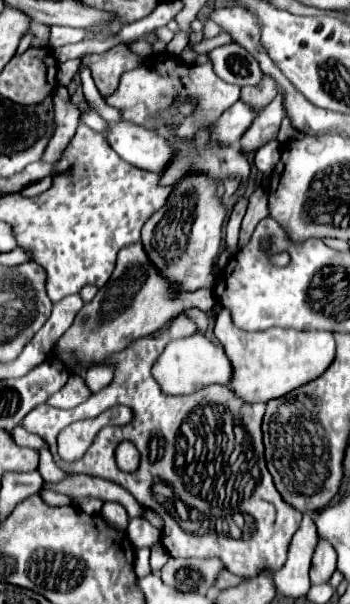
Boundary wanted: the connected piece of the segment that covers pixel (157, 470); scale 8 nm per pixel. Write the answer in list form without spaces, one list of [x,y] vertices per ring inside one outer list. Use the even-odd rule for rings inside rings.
[[[180,315],[160,335],[146,335],[138,341],[132,341],[126,349],[122,349],[122,351],[118,351],[118,353],[114,353],[102,361],[102,365],[114,369],[114,381],[110,387],[104,387],[98,393],[92,393],[84,403],[80,403],[78,407],[68,409],[68,411],[54,409],[50,405],[38,405],[34,411],[30,411],[30,415],[26,415],[24,427],[32,433],[42,435],[42,439],[46,441],[54,461],[58,463],[58,467],[62,467],[66,471],[86,473],[86,475],[94,475],[94,477],[102,477],[102,479],[110,479],[114,483],[120,483],[124,489],[128,489],[136,497],[136,501],[142,507],[150,507],[152,511],[158,511],[158,515],[162,515],[162,519],[166,523],[164,531],[162,531],[162,545],[168,549],[168,553],[172,557],[182,557],[182,559],[216,557],[224,563],[224,569],[228,569],[230,573],[234,573],[238,577],[256,575],[258,571],[264,571],[264,569],[276,571],[286,563],[288,545],[290,545],[290,539],[302,521],[302,513],[296,511],[292,505],[282,501],[280,493],[276,491],[276,487],[272,483],[272,475],[266,469],[262,431],[260,431],[260,413],[258,413],[256,421],[254,419],[252,421],[242,419],[242,425],[244,425],[242,431],[236,431],[236,427],[238,427],[236,423],[232,423],[232,425],[222,423],[220,425],[222,419],[218,419],[218,415],[216,415],[216,425],[210,425],[210,423],[208,423],[208,427],[206,425],[190,425],[188,413],[194,407],[198,407],[198,393],[194,393],[194,395],[166,395],[166,393],[162,393],[160,385],[152,377],[152,365],[156,363],[156,359],[160,357],[160,353],[164,351],[168,341],[190,337],[194,333],[196,333],[196,323],[192,319],[188,319],[186,315]],[[116,405],[126,405],[134,411],[134,421],[130,425],[126,425],[126,427],[104,427],[96,435],[94,443],[88,447],[84,457],[78,461],[68,463],[68,461],[60,459],[58,449],[56,449],[56,437],[64,427],[68,427],[70,423],[74,423],[78,419],[96,417],[102,411],[116,407]],[[124,439],[132,441],[140,451],[140,467],[134,473],[120,471],[116,467],[116,461],[114,461],[114,449]],[[176,441],[178,441],[178,445],[184,445],[184,449],[194,451],[194,455],[196,455],[194,463],[204,465],[204,471],[182,471],[182,473],[176,471]]]

